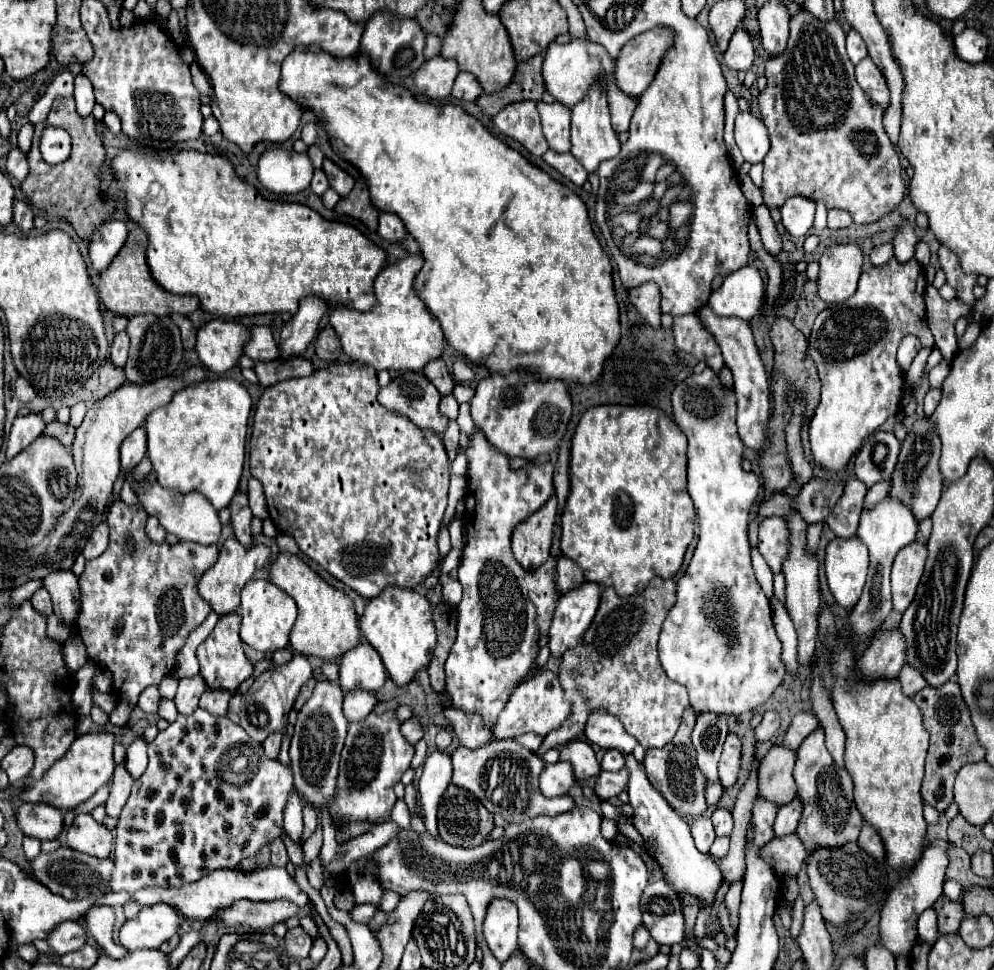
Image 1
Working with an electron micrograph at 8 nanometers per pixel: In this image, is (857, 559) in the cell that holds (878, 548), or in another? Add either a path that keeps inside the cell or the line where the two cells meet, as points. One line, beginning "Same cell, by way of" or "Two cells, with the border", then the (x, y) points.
Two cells, with the border (851, 610), (857, 605), (861, 597), (869, 569), (868, 548), (856, 535)

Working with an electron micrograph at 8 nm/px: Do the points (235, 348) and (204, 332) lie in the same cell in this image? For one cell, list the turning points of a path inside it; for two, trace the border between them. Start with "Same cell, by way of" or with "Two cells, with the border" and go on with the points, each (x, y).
Same cell, by way of (232, 344), (226, 338)

